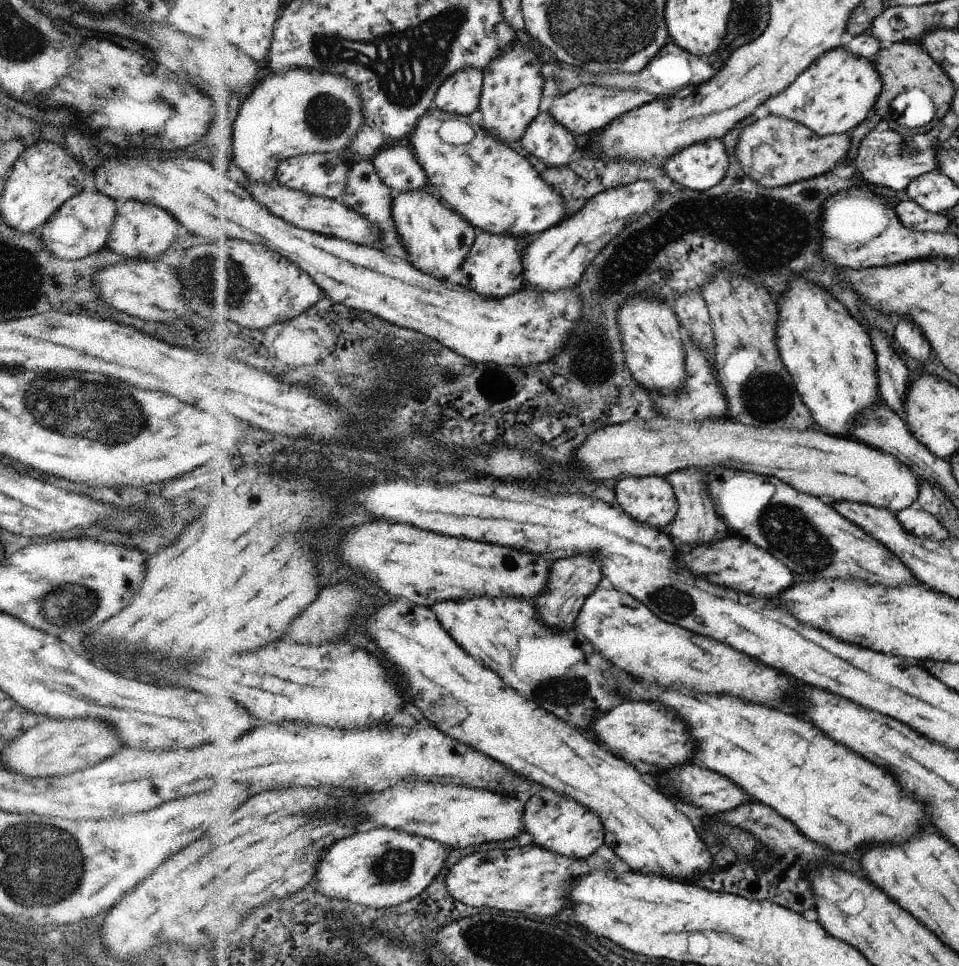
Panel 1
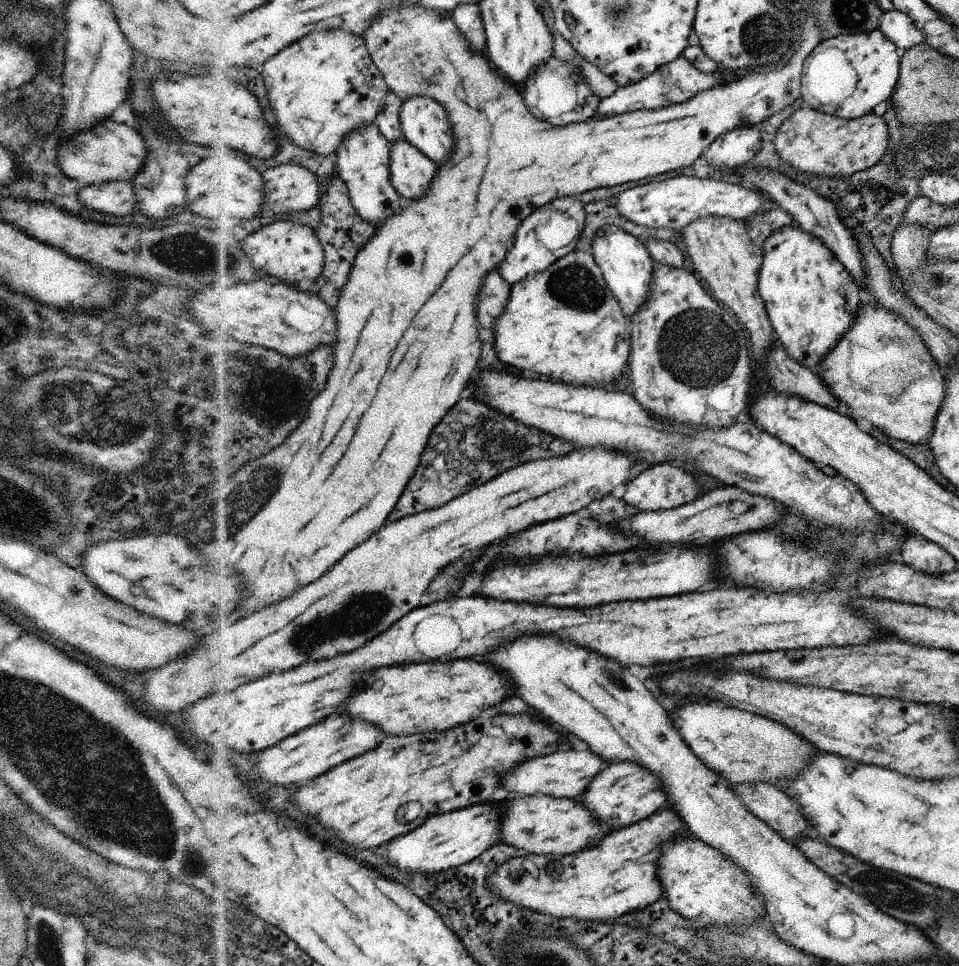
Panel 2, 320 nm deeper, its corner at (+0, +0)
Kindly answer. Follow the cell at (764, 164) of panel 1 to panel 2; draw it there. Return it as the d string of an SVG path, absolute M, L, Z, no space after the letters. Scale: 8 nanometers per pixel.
M812 107L797 108L781 122L775 136L775 149L789 165L812 174L852 176L879 162L890 146L890 128L883 116L875 113L860 118L847 119Z

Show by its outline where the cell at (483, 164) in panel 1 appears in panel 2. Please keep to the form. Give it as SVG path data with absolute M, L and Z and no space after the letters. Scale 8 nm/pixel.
M416 95L401 110L405 137L442 166L456 146L448 110L435 98Z

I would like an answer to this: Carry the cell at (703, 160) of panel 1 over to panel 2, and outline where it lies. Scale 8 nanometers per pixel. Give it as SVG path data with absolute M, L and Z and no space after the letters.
M744 125L716 138L701 161L722 171L736 170L750 162L762 146L759 125Z

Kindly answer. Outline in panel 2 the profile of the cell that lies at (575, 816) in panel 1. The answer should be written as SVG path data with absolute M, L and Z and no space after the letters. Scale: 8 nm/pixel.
M618 761L604 766L578 801L595 815L602 826L608 830L619 830L658 812L664 802L669 803L669 798L659 775L637 762Z

